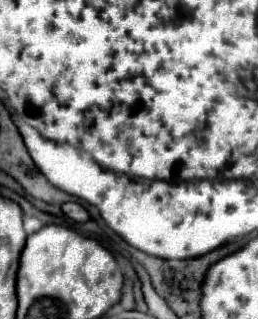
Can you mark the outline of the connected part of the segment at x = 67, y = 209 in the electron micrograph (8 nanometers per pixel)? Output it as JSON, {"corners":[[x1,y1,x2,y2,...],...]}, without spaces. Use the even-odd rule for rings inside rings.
{"corners":[[74,201,64,203,64,205,62,205,62,211,64,211,66,217,70,217,72,221,78,221,78,223,84,223,84,221,90,219,90,217,88,217,88,211,86,211,80,203,74,203]]}

